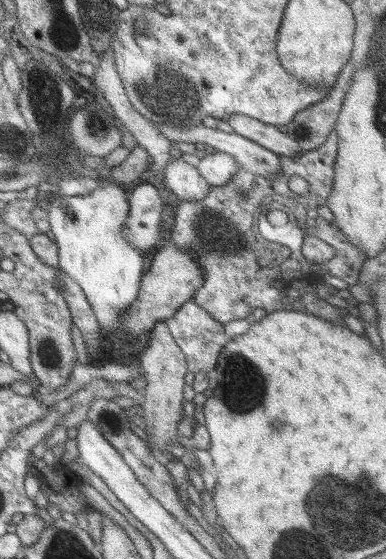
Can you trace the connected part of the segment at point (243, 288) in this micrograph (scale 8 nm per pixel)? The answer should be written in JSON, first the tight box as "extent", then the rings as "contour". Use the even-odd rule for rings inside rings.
{"extent":[166,131,366,324],"contour":[[[333,131],[327,136],[325,143],[317,147],[317,149],[295,154],[294,157],[281,156],[280,173],[278,173],[276,177],[272,177],[272,179],[256,177],[249,171],[240,168],[238,173],[226,185],[210,187],[204,199],[200,201],[180,201],[180,203],[178,203],[175,211],[175,223],[173,223],[173,229],[171,229],[166,241],[178,249],[193,253],[193,259],[199,261],[201,271],[203,271],[203,284],[195,291],[191,301],[200,309],[203,309],[211,318],[215,319],[217,323],[226,324],[233,320],[247,319],[247,316],[255,309],[263,309],[266,314],[272,313],[273,311],[297,311],[306,313],[303,303],[299,298],[292,304],[286,305],[281,302],[281,287],[278,288],[277,285],[278,282],[281,282],[281,280],[285,279],[289,274],[297,278],[302,278],[308,270],[313,269],[319,274],[333,275],[333,277],[342,279],[350,285],[358,283],[360,270],[366,260],[365,254],[349,243],[347,237],[345,237],[339,229],[332,228],[327,222],[321,219],[317,213],[318,207],[326,205],[328,196],[332,191],[338,143],[339,137],[337,133]],[[294,175],[303,178],[307,181],[307,185],[309,185],[309,192],[302,200],[308,212],[307,226],[303,231],[305,235],[317,237],[324,243],[331,245],[331,247],[335,249],[335,257],[323,263],[315,263],[310,262],[301,254],[299,257],[292,259],[289,267],[280,264],[262,267],[259,264],[259,257],[262,252],[256,246],[260,238],[256,236],[255,231],[253,231],[253,223],[257,221],[260,212],[264,210],[266,203],[268,200],[271,200],[273,196],[279,195],[283,200],[298,199],[288,187],[288,180]]]}

